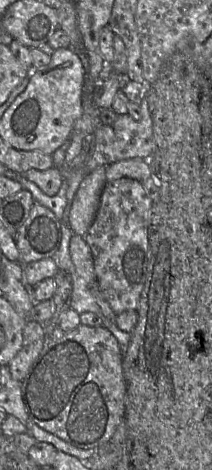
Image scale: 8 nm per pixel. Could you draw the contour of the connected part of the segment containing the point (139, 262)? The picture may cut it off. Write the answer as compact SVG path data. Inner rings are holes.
M127 177L106 182L95 219L84 236L93 256L98 288L116 315L130 309L137 310L145 286L150 260L148 228L152 205L142 182Z

